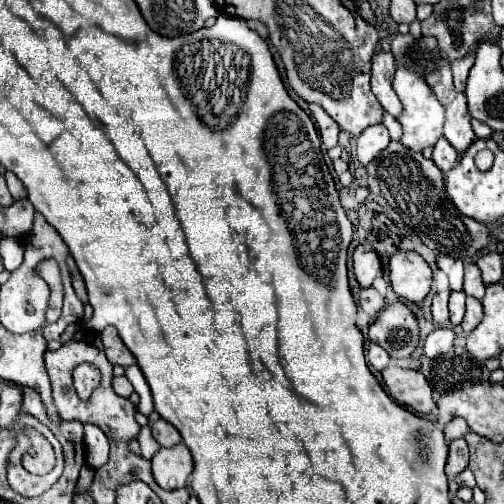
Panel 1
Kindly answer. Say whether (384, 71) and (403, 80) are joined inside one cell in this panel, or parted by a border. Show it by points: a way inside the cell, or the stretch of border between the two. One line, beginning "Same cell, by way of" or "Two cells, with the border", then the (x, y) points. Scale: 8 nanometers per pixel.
Two cells, with the border (397, 68), (394, 78), (391, 80), (392, 89), (394, 89), (399, 102), (402, 104), (402, 110), (397, 118)

